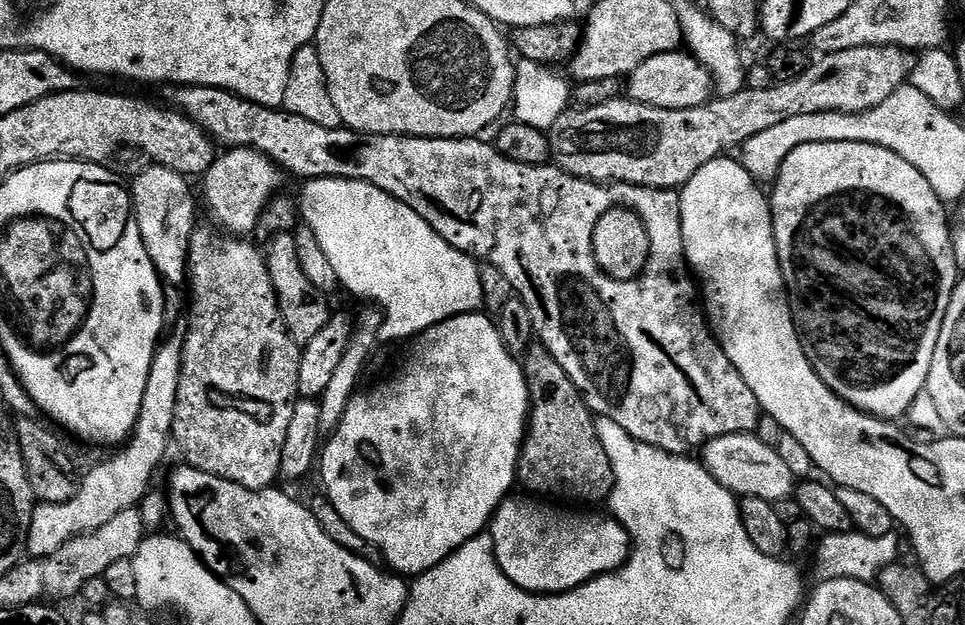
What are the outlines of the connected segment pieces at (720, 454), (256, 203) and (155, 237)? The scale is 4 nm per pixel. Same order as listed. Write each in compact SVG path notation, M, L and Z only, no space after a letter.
M747 432L709 440L702 449L702 463L713 478L740 498L753 496L773 502L786 500L793 495L798 484L779 451L760 441L755 434Z
M228 148L225 153L225 156L224 153L217 155L214 166L202 177L204 200L225 233L244 238L252 234L248 232L254 231L256 224L258 228L268 203L283 189L280 187L285 173L269 156L254 148Z
M145 168L130 184L134 218L142 234L142 242L150 254L161 280L169 285L185 283L190 272L190 245L197 231L196 200L192 197L189 177L172 168Z

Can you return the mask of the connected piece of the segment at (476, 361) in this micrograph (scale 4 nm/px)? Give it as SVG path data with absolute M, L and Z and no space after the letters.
M479 311L467 312L465 316L455 316L435 324L432 328L421 332L415 337L412 349L404 360L404 365L389 378L385 384L372 388L369 392L361 391L353 396L352 405L348 407L340 427L335 429L332 441L325 443L322 448L322 468L324 464L324 480L328 483L326 495L330 502L352 525L352 529L366 542L374 542L382 550L387 567L401 572L407 578L415 578L423 572L429 572L438 566L450 554L454 554L466 542L481 535L491 525L492 518L499 510L501 502L507 500L513 491L512 483L518 480L520 467L520 450L524 446L526 429L530 424L530 389L528 379L524 376L521 361L509 352L500 337L500 330L495 319L480 316Z

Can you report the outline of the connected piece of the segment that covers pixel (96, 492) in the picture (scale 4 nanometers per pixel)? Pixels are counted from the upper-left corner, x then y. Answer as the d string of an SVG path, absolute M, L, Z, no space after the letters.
M183 335L170 336L156 349L156 357L152 359L150 366L150 378L146 382L146 394L142 400L142 410L136 423L136 430L127 443L117 451L121 452L117 456L110 457L109 460L102 461L97 468L90 469L88 473L85 471L80 482L80 488L74 494L74 498L70 498L70 502L62 502L61 504L37 503L36 509L32 511L32 525L28 531L27 555L29 557L35 558L54 554L54 550L66 546L71 540L87 532L98 530L98 526L106 526L106 522L110 522L110 518L122 514L122 510L137 507L153 487L152 479L156 476L156 467L165 463L164 455L166 454L168 439L173 435L172 427L176 421L176 399L180 389L180 375L184 370L185 337Z

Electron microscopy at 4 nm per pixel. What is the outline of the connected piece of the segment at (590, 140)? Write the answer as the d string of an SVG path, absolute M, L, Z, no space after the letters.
M858 46L854 50L838 50L838 54L821 55L813 59L806 74L798 74L793 80L781 80L771 88L745 86L733 96L720 96L690 110L662 110L658 106L637 104L631 98L619 98L590 107L569 107L550 129L552 155L555 163L564 171L583 180L631 184L637 188L683 189L685 184L711 160L721 159L733 148L739 149L754 134L770 130L786 118L798 118L798 114L819 112L865 112L882 106L890 94L909 83L914 56L909 49L894 46Z

